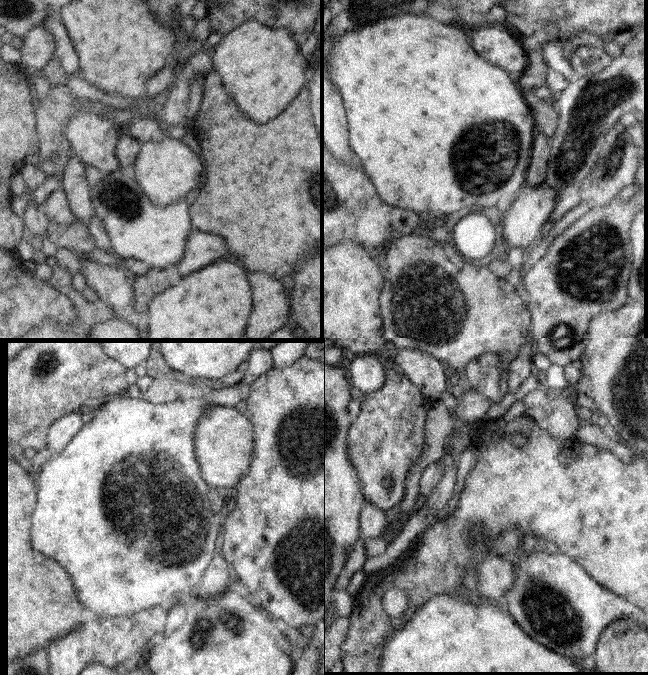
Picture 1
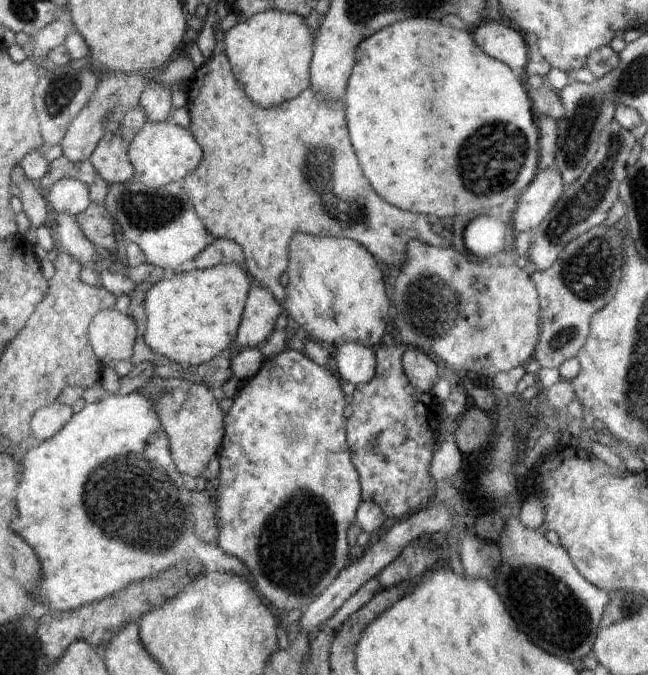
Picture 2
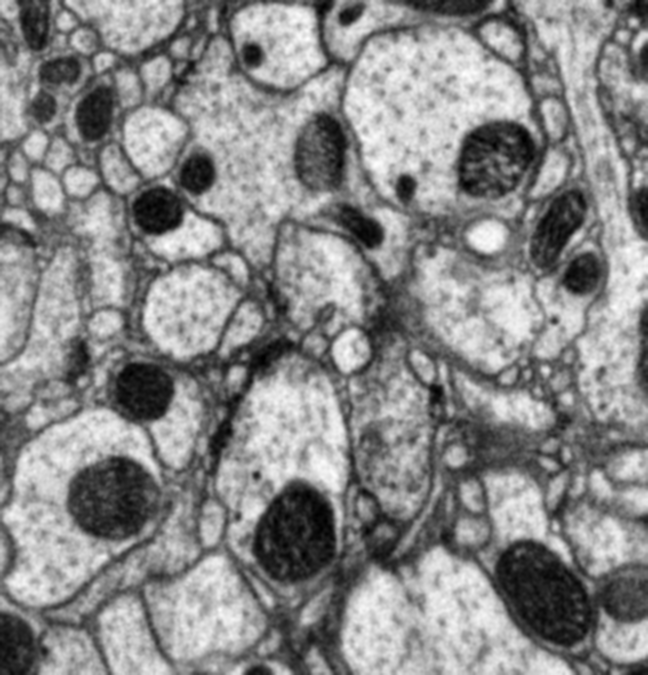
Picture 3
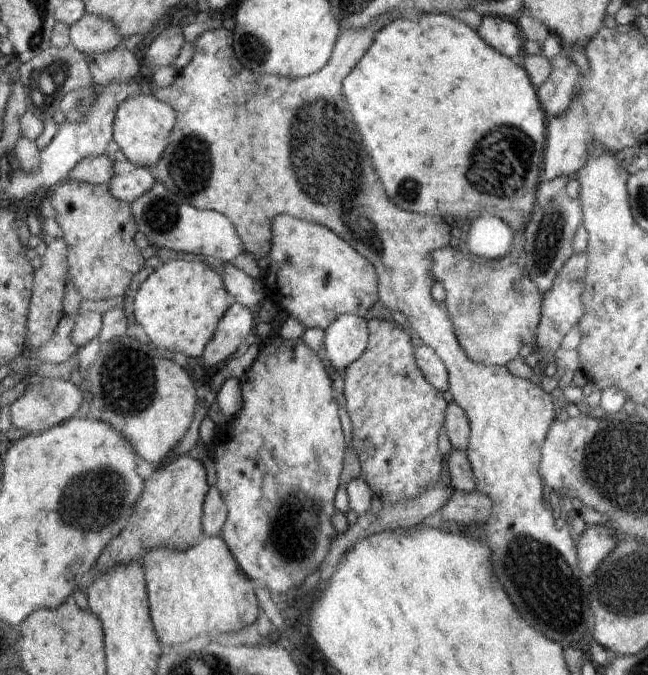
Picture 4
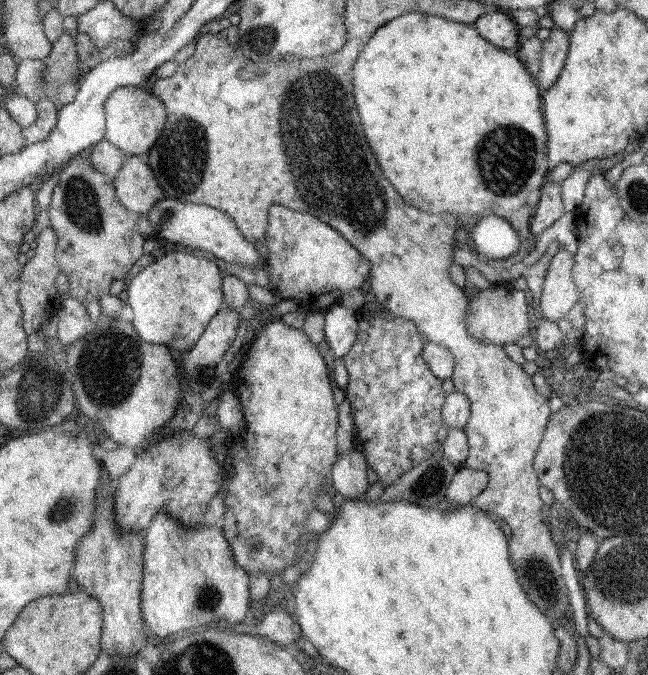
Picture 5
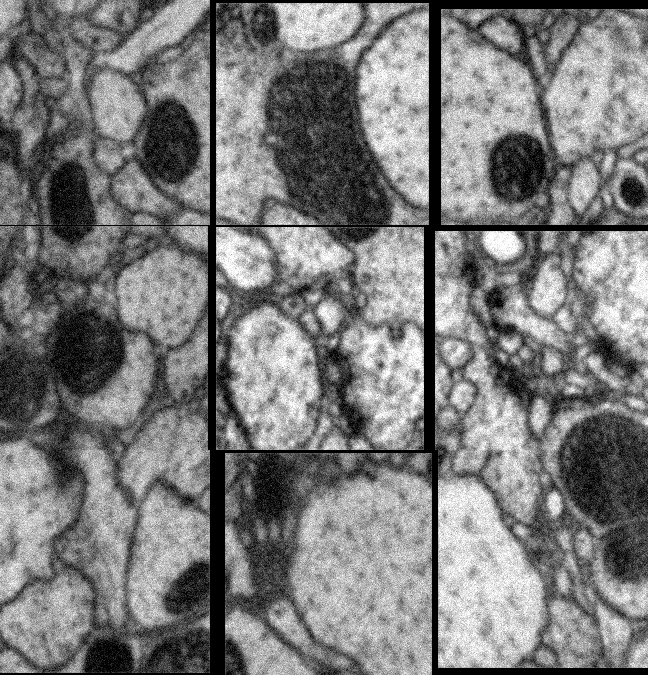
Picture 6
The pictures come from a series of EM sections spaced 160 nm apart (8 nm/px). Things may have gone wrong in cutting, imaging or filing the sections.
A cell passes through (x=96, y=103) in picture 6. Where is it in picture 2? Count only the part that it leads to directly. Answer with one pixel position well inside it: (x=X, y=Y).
(x=163, y=153)

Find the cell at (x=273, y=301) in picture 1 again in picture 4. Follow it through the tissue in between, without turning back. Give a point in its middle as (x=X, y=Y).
(x=239, y=322)

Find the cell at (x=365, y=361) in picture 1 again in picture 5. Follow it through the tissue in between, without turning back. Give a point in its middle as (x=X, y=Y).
(x=340, y=326)

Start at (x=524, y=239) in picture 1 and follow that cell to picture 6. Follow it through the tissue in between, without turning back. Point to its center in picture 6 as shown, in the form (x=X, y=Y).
(x=623, y=76)

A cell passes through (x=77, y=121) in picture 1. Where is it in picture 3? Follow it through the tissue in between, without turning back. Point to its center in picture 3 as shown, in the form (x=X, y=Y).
(x=117, y=173)

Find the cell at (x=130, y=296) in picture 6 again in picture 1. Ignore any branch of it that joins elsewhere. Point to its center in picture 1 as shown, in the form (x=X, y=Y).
(x=193, y=327)

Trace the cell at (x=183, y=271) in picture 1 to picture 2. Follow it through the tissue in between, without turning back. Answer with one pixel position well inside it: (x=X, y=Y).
(x=222, y=252)

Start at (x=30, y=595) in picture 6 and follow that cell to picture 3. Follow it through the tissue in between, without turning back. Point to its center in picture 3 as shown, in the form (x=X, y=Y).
(x=73, y=674)

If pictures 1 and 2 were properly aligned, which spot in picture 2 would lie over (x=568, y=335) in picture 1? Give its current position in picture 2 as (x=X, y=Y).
(x=573, y=335)

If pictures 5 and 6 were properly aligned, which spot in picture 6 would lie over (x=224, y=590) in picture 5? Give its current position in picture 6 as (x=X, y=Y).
(x=232, y=592)

